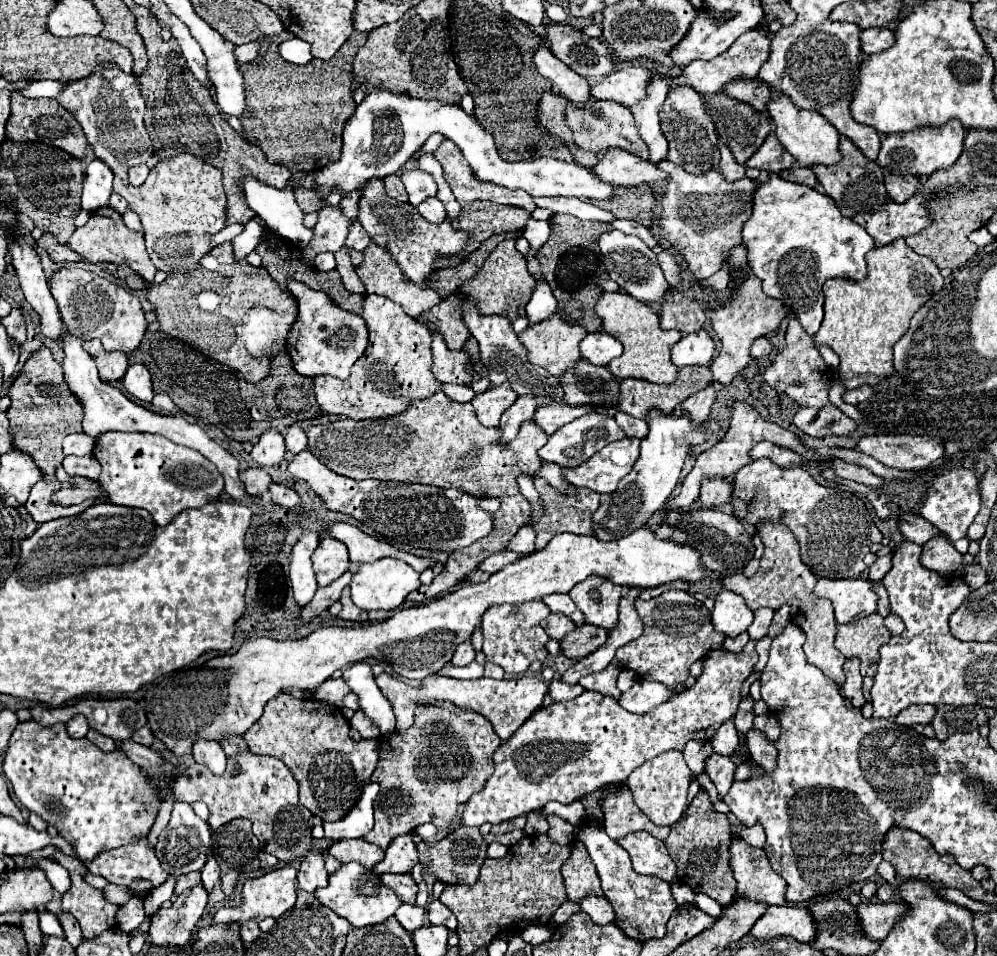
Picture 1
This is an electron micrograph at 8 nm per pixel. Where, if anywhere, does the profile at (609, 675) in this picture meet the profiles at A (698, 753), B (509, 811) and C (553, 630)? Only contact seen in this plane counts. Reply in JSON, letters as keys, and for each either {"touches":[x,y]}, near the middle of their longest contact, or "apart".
{"A":"apart","B":{"touches":[602,693]},"C":"apart"}

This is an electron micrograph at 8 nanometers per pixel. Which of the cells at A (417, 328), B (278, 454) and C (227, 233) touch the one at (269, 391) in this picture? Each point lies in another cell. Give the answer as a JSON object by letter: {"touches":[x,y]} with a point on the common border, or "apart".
{"A":{"touches":[313,386]},"B":{"touches":[268,430]},"C":"apart"}

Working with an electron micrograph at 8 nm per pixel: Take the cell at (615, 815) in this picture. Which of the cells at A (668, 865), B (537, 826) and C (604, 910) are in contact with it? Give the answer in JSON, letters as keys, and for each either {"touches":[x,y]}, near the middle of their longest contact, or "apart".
{"A":{"touches":[646,832]},"B":"apart","C":"apart"}

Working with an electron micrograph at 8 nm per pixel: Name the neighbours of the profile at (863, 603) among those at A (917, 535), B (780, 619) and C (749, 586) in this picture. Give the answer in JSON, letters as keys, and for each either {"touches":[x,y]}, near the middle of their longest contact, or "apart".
{"A":"apart","B":"apart","C":{"touches":[826,599]}}

